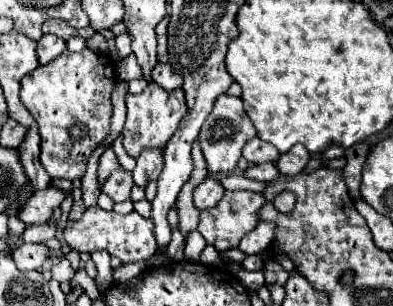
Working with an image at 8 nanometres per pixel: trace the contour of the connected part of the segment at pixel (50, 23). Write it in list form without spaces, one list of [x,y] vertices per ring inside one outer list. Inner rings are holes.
[[[47,20],[47,22],[43,24],[43,32],[45,32],[45,34],[55,34],[55,36],[59,36],[59,38],[63,38],[63,40],[69,40],[71,36],[91,38],[91,36],[95,34],[95,30],[93,30],[93,28],[75,30],[75,28],[71,28],[65,20]]]

